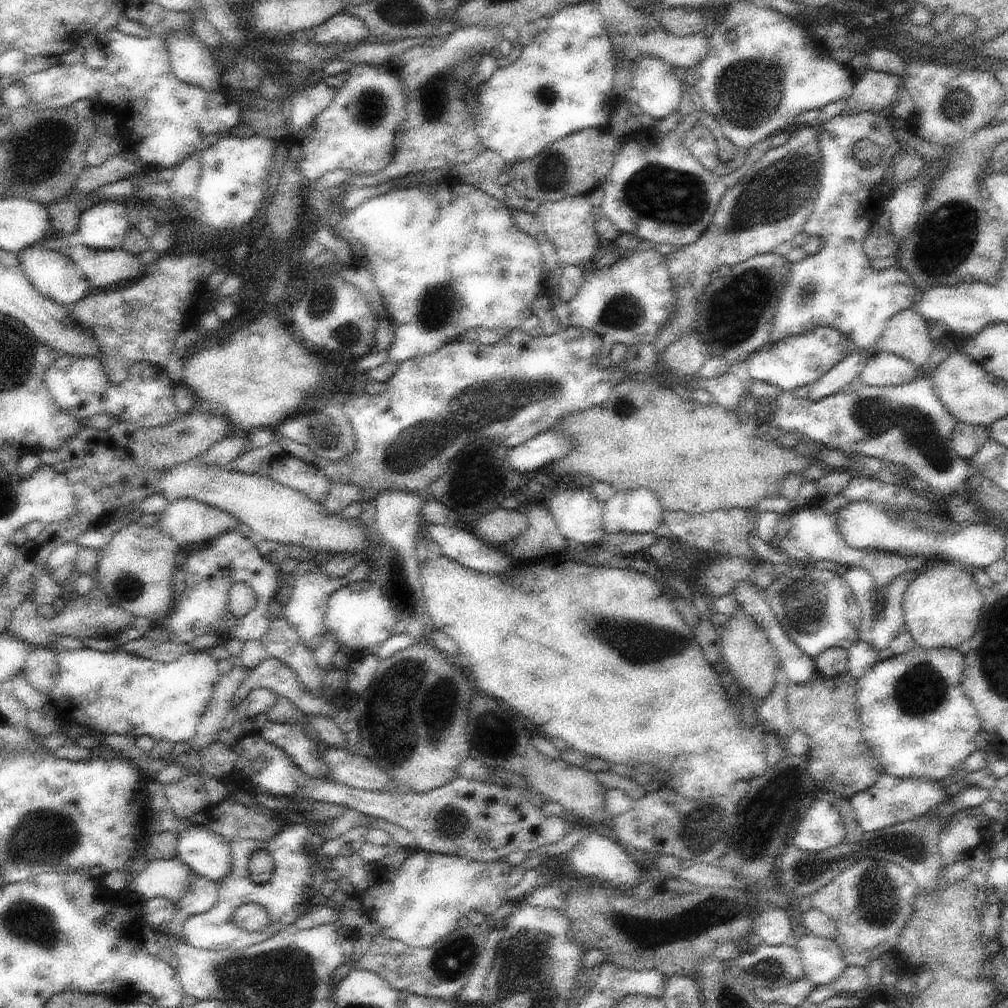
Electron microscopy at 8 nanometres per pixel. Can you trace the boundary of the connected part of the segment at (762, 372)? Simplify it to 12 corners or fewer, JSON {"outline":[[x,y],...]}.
{"outline":[[834,327],[766,343],[746,360],[784,391],[814,385],[848,356]]}

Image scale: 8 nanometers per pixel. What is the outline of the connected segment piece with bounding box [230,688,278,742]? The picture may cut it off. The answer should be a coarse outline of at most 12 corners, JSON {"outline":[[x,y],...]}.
{"outline":[[265,688],[251,690],[237,708],[230,730],[232,742],[242,738],[246,719],[267,713],[278,695]]}

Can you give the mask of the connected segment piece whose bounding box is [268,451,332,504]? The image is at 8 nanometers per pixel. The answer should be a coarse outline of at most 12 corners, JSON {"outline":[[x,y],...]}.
{"outline":[[280,452],[268,464],[279,483],[323,504],[332,482],[322,469]]}

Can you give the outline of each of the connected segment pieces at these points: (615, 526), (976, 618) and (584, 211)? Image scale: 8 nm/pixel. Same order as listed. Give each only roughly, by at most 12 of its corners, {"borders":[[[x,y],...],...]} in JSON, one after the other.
{"borders":[[[653,490],[617,492],[602,511],[607,536],[653,533],[665,510]],[[932,560],[905,592],[920,648],[964,649],[985,595],[968,568]],[[589,194],[541,201],[535,215],[559,264],[588,267],[602,240]]]}

